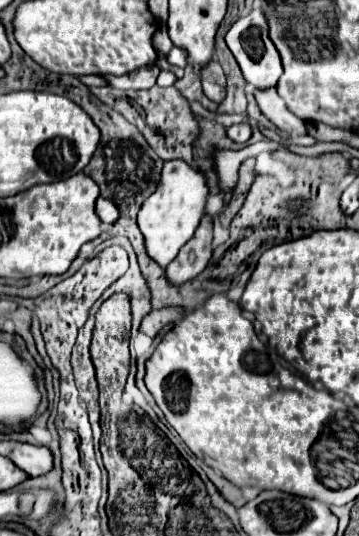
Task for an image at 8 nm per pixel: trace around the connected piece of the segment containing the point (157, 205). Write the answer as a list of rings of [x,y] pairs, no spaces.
[[[182,160],[164,162],[158,186],[154,194],[150,194],[146,202],[142,202],[136,218],[138,228],[144,236],[146,252],[156,264],[168,266],[178,256],[180,248],[194,236],[206,210],[206,196],[208,196],[208,186],[200,170],[196,170],[190,164],[186,166],[186,162]]]

